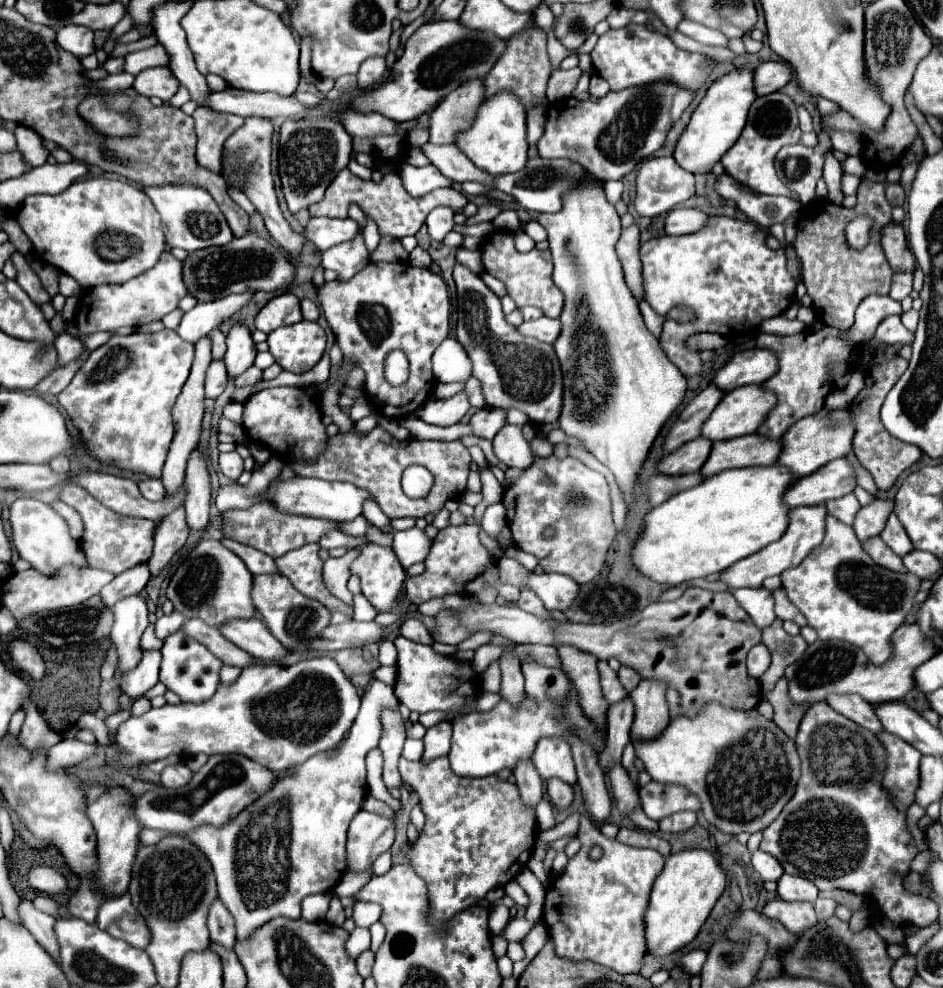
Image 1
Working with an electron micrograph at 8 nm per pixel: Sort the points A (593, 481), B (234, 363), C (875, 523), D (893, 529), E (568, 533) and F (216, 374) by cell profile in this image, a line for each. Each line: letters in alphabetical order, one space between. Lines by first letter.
A E
B
C
D
F

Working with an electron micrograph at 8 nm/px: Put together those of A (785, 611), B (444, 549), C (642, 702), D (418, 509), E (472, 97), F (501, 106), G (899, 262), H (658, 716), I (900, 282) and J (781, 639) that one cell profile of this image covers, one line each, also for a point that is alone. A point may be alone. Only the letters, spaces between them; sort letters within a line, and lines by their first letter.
A
B
C H
D
E
F
G
I
J

